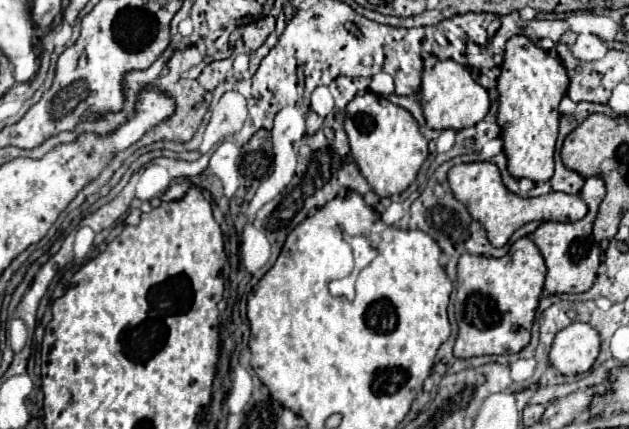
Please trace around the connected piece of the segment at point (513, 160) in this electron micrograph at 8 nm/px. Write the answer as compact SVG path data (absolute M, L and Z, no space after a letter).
M514 36L506 42L506 56L498 76L498 126L502 130L504 154L508 158L508 172L514 178L530 178L532 182L546 182L554 174L554 144L558 136L558 104L568 90L568 74L562 62L532 44L526 36Z

